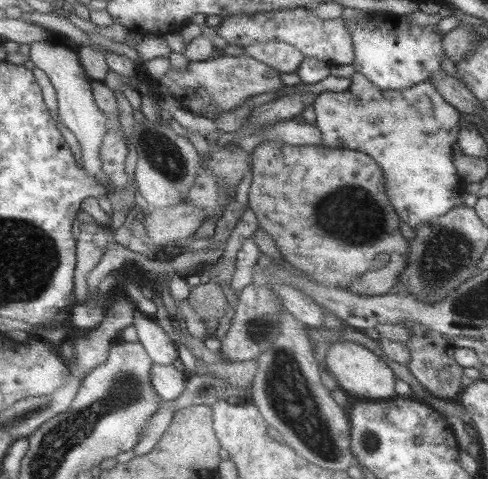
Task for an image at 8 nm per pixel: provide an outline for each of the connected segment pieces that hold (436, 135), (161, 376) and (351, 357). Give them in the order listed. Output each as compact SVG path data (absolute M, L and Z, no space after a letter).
M355 71L347 90L320 92L312 107L322 144L359 151L373 159L384 176L391 207L410 228L415 230L455 207L465 185L450 156L450 145L460 131L459 113L428 80L401 90L382 91Z
M152 363L149 370L151 388L154 389L160 400L173 400L183 392L186 372L180 372L173 365L155 363Z
M347 341L333 343L327 347L324 362L330 376L334 378L342 390L351 391L366 399L384 399L396 395L393 391L396 377L389 366L380 357L360 344Z

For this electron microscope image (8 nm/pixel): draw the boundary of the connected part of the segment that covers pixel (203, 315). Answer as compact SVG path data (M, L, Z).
M211 280L204 284L200 283L191 288L186 299L189 300L192 311L201 318L201 324L205 326L203 339L214 338L227 303L218 283Z

